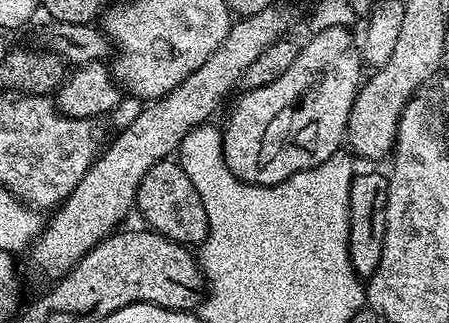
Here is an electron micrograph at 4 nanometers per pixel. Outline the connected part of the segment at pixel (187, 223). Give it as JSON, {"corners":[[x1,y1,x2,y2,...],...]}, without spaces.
{"corners":[[173,159,159,161,145,173,145,178,138,185,138,195,136,197,136,210,140,212,148,225,154,232,162,234,179,244,199,245,208,235,208,216,205,215,204,203,193,186,193,181,186,175,182,164]]}

